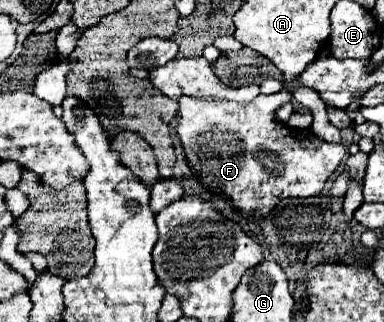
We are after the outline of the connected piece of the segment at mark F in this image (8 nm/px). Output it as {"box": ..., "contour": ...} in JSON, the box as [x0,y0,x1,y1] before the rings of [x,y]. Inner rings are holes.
{"box":[175,90,346,218],"contour":[[[281,90],[271,96],[259,94],[253,102],[247,102],[247,104],[205,102],[189,96],[179,98],[179,108],[177,108],[179,122],[175,132],[181,140],[191,172],[197,176],[199,184],[205,190],[225,196],[231,202],[231,208],[241,212],[241,216],[245,218],[265,218],[275,208],[275,204],[283,198],[319,196],[325,182],[339,168],[346,154],[343,144],[323,142],[309,130],[295,130],[277,122],[275,110],[289,100],[291,100],[291,94],[287,90]]]}

